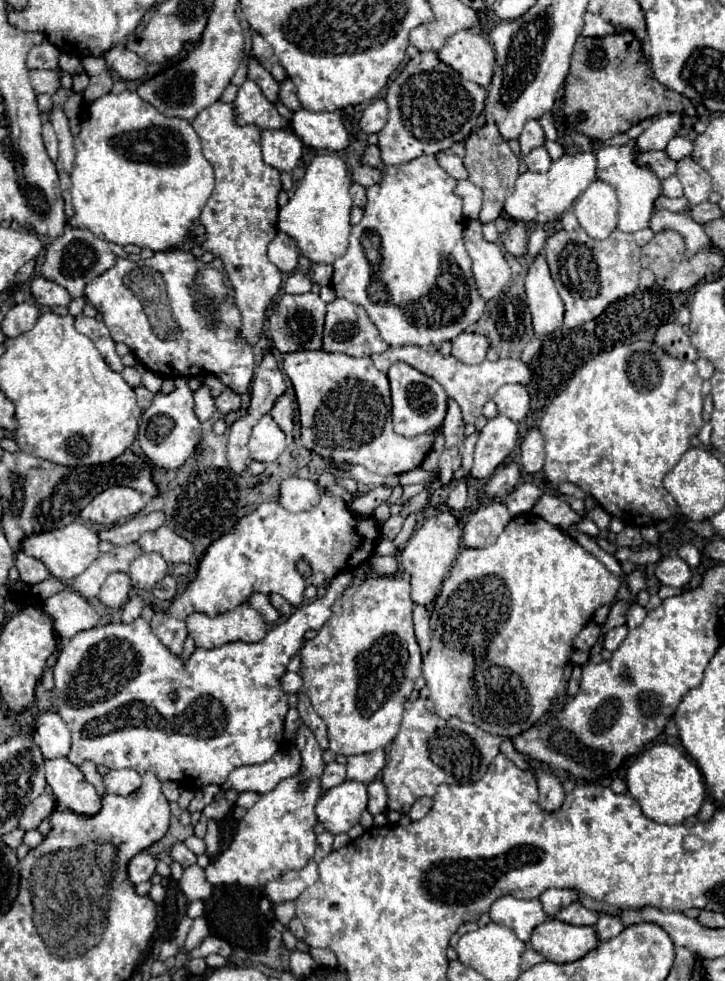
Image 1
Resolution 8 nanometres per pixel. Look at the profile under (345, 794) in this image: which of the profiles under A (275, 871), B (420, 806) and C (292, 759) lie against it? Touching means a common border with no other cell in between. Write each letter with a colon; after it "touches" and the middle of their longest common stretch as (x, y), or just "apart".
A: touches (315, 806)
B: apart
C: apart

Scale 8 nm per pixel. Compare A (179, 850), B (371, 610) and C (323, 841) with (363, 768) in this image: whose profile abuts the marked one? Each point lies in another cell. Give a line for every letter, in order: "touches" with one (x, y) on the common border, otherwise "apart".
A: apart
B: touches (368, 751)
C: apart

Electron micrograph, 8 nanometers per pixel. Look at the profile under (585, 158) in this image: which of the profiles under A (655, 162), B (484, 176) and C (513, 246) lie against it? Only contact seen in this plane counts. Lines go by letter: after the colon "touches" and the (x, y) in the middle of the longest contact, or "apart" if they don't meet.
A: apart
B: touches (510, 193)
C: touches (513, 219)

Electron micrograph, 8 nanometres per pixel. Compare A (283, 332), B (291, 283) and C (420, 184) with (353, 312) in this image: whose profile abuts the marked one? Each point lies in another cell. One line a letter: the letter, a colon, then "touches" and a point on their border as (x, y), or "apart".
A: touches (323, 326)
B: apart
C: touches (368, 318)

